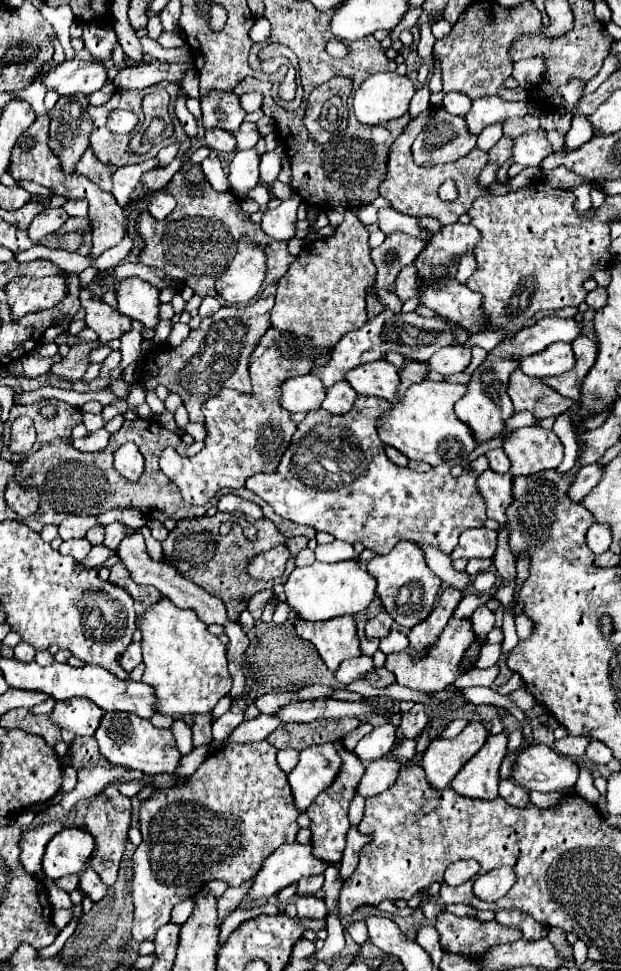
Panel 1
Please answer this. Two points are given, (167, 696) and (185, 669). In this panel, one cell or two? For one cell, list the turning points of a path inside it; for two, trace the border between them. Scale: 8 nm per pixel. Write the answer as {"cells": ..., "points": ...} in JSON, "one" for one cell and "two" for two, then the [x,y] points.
{"cells":"one","points":[[172,681]]}

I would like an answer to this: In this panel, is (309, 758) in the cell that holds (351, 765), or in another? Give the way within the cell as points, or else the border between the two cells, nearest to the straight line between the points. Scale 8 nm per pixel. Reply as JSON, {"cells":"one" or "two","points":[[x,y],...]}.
{"cells":"two","points":[[306,812],[310,803],[322,791],[328,790],[328,787],[332,785],[342,766],[342,758],[336,751],[333,742]]}

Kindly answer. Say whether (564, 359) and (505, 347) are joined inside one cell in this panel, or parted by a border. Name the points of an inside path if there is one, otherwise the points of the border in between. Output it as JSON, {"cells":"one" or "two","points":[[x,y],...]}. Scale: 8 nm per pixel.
{"cells":"two","points":[[520,360],[526,355],[533,355],[543,351],[546,347],[552,346],[552,343],[564,342],[571,344]]}

